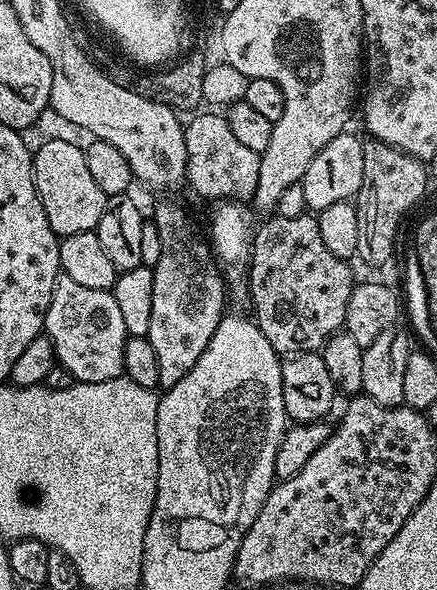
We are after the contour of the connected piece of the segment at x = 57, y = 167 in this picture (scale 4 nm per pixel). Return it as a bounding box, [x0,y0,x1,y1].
[33,138,107,237]

